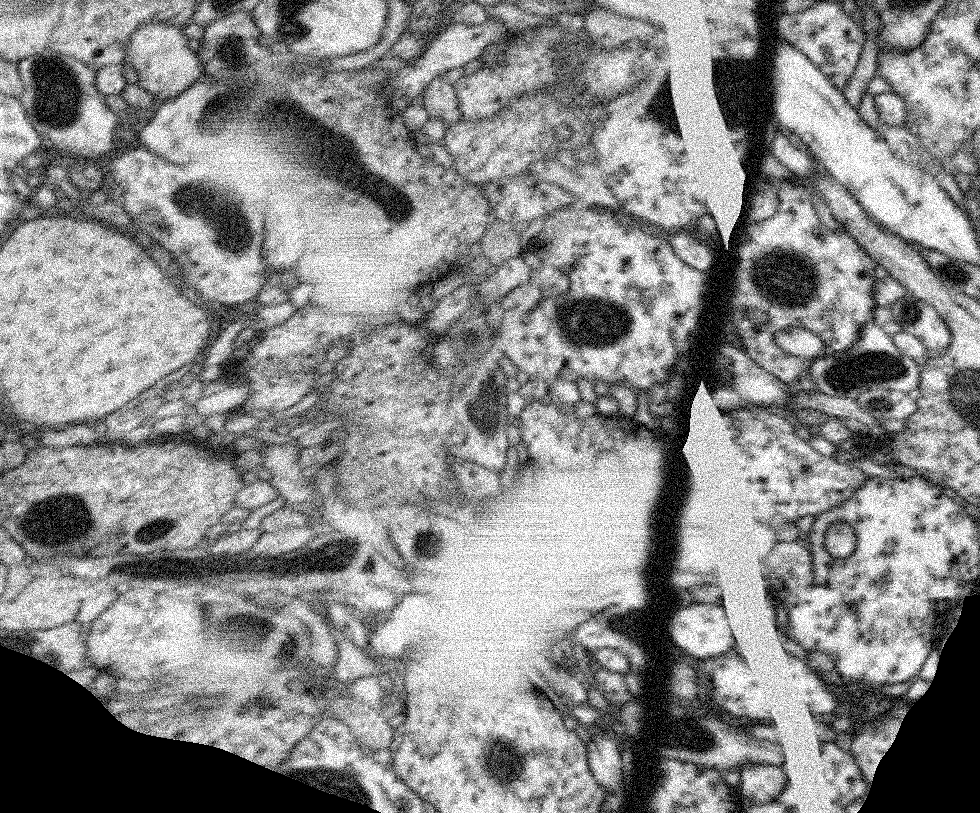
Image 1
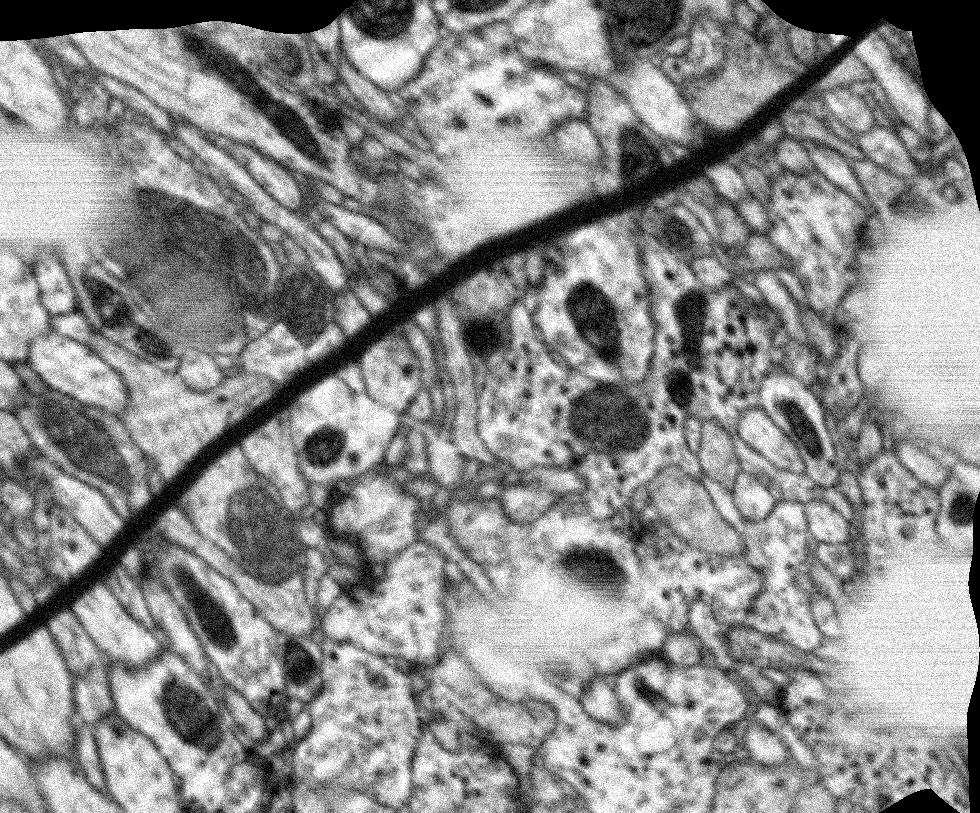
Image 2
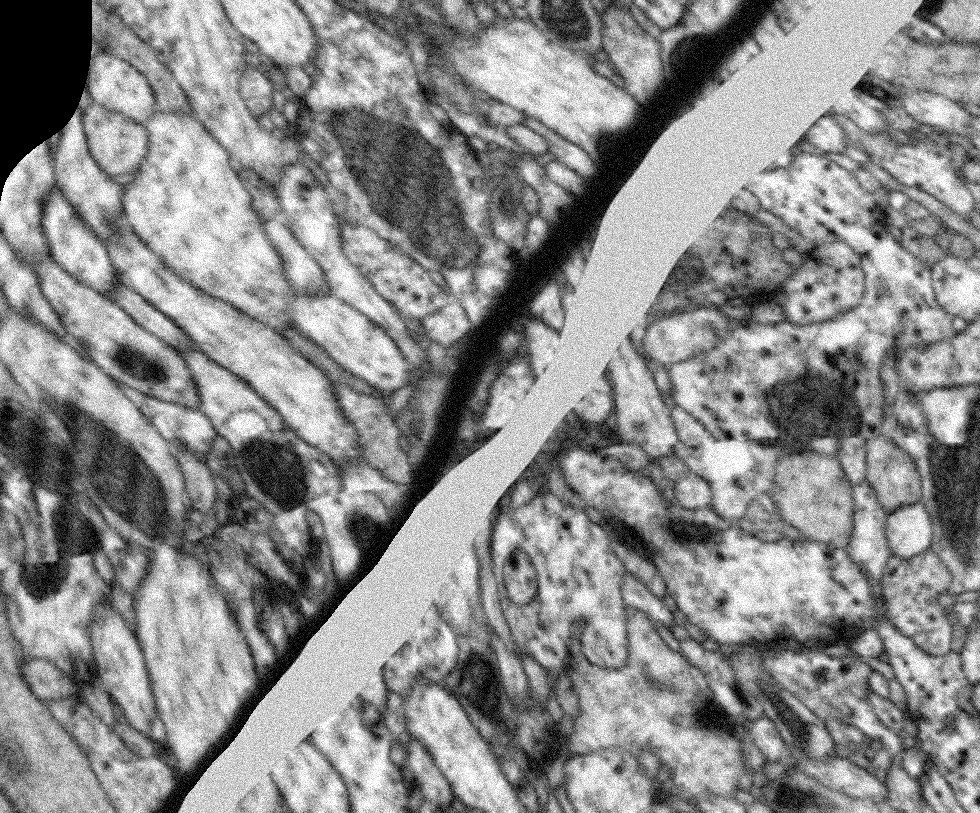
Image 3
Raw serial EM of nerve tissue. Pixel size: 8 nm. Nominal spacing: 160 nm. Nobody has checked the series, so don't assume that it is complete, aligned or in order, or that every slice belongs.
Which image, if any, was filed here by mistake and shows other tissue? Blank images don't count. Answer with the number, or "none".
1

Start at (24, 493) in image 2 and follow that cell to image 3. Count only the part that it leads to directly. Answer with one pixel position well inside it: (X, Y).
(182, 426)

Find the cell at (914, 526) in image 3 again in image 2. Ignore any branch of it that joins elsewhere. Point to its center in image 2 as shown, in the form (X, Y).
(752, 500)

